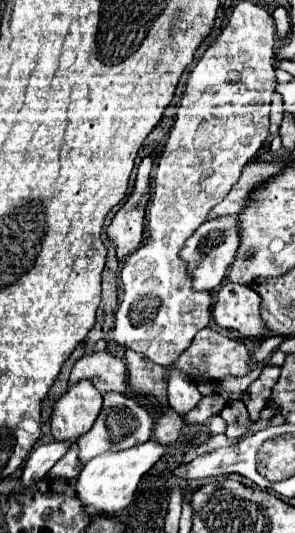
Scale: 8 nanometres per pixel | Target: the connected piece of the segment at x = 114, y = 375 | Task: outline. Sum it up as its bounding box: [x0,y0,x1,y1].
[70,351,132,395]

